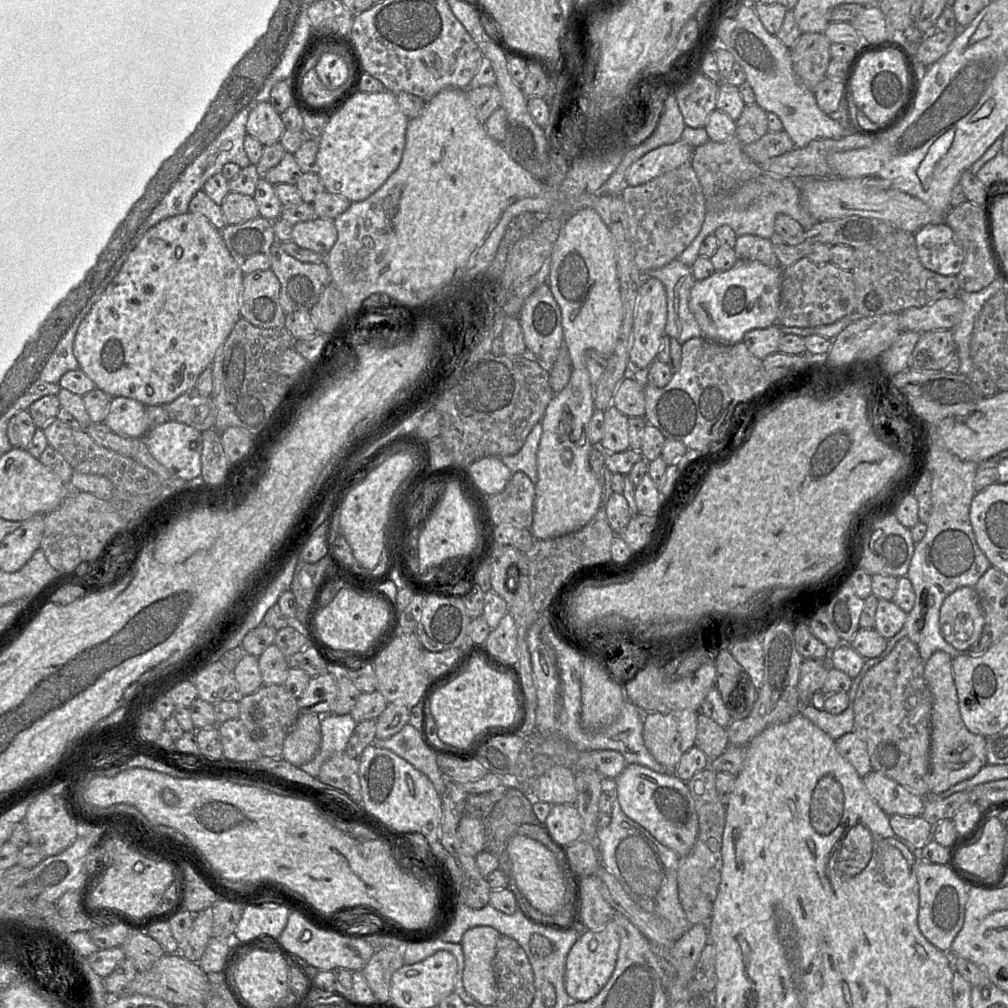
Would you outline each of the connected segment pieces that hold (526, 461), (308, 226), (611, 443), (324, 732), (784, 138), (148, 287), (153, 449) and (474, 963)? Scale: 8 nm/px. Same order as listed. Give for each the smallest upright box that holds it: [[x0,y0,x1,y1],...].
[[501,421,542,485],[291,217,337,254],[600,405,629,453],[300,713,357,777],[743,131,795,164],[73,211,244,406],[144,420,202,481],[460,926,500,1006]]

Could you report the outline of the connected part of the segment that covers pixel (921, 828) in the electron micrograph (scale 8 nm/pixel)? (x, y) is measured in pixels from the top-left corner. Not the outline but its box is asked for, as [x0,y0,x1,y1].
[889,816,933,850]

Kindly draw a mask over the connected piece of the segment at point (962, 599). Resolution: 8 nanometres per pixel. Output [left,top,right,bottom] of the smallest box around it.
[940,587,984,652]

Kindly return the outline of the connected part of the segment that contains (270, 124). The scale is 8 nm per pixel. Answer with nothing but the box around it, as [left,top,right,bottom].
[246,100,286,146]

